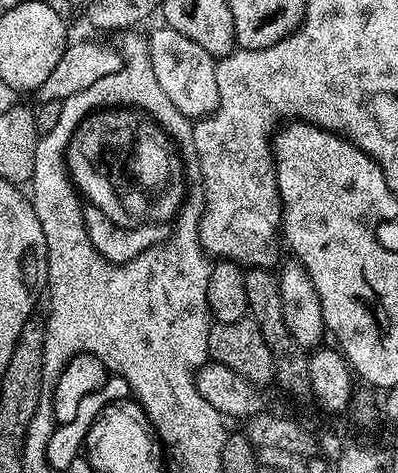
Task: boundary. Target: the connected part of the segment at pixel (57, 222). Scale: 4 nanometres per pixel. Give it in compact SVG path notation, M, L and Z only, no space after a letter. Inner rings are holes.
M127 32L122 35L124 36L120 42L117 42L118 49L121 51L123 56L123 68L118 70L110 76L102 77L101 80L97 80L97 84L93 84L88 88L88 90L82 90L77 92L73 96L63 99L61 105L58 107L59 110L59 119L52 124L48 130L44 129L42 131L39 143L37 144L37 164L33 168L33 176L29 183L29 189L31 189L31 194L29 190L29 201L31 207L35 209L35 215L37 220L41 220L41 228L45 232L45 244L47 245L47 270L55 270L55 262L59 262L59 270L63 270L63 262L99 262L99 266L103 266L103 270L111 270L111 274L95 274L95 278L91 278L91 282L75 282L75 290L79 290L79 298L75 298L75 302L63 302L63 314L59 314L59 302L55 302L55 314L46 311L45 318L55 318L55 322L59 322L59 318L63 318L63 322L59 322L59 326L46 326L47 335L45 336L45 356L43 357L43 366L55 366L55 376L59 375L63 369L63 366L70 360L70 358L81 352L89 352L97 354L100 356L106 355L107 350L107 334L109 332L109 356L108 356L108 367L113 372L121 372L128 380L130 387L133 388L139 399L142 399L143 404L150 404L151 407L155 409L155 426L158 427L158 430L161 430L161 437L167 438L168 445L171 442L219 442L225 444L226 436L229 432L228 427L223 427L223 422L225 423L224 415L217 412L217 408L213 408L213 404L209 404L209 400L205 400L205 396L201 396L201 392L197 390L197 384L195 383L195 371L199 369L200 366L204 365L208 361L209 355L207 352L207 341L209 340L209 332L213 325L213 319L211 317L211 309L208 308L208 284L209 284L209 272L212 268L212 261L210 257L205 253L203 246L199 242L199 222L203 219L204 208L207 205L207 193L204 191L203 182L195 182L195 192L191 194L191 200L189 200L189 206L183 214L183 220L179 224L179 232L175 236L173 242L165 242L163 238L157 238L157 246L149 252L143 250L143 246L133 240L131 246L125 242L125 244L117 244L113 256L109 260L99 260L95 256L95 252L89 249L87 241L84 239L83 226L81 225L81 202L77 196L77 192L73 188L71 179L67 176L67 165L64 162L64 155L67 153L67 145L69 140L73 136L73 132L80 124L83 123L83 119L89 114L94 114L96 110L100 108L106 108L108 106L129 106L136 110L149 109L153 112L153 115L156 116L159 123L169 130L171 133L175 134L176 137L179 137L179 142L182 143L182 148L187 152L187 158L191 166L191 176L195 180L203 180L203 173L201 172L201 164L199 163L199 157L197 156L197 148L193 144L193 122L192 119L187 118L181 111L178 110L176 105L172 104L169 100L169 96L165 96L165 92L161 92L161 84L157 81L157 76L154 75L153 68L151 67L151 57L147 51L147 38L144 35L135 34L139 32ZM167 398L171 398L171 402L175 406L183 405L180 410L170 410L167 407Z

